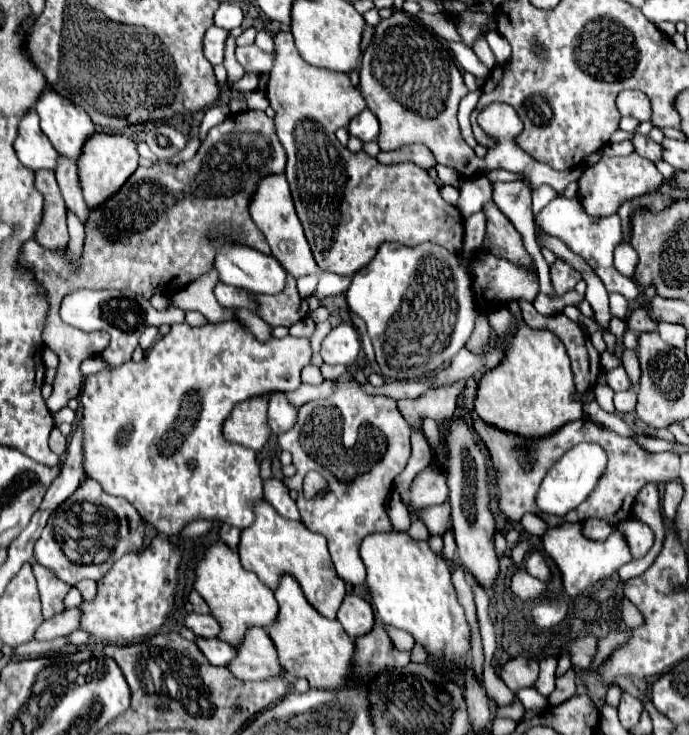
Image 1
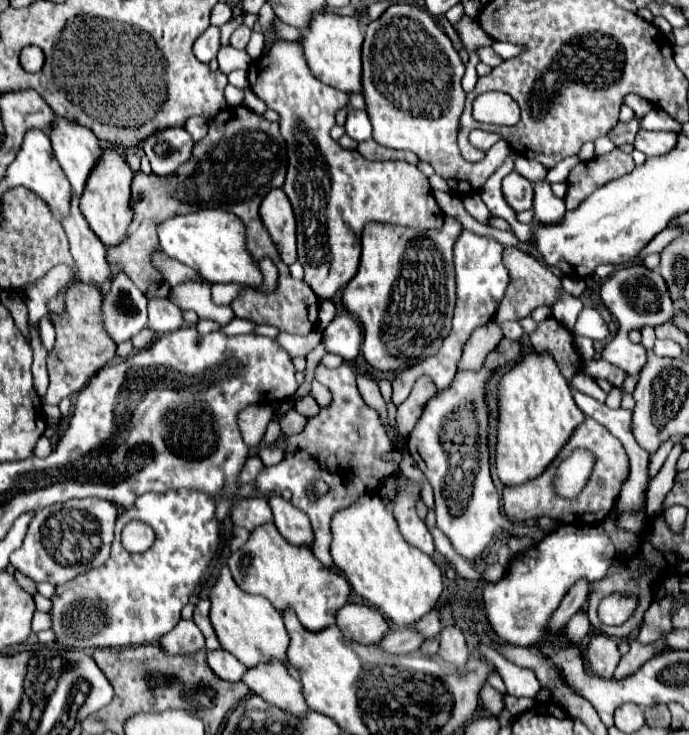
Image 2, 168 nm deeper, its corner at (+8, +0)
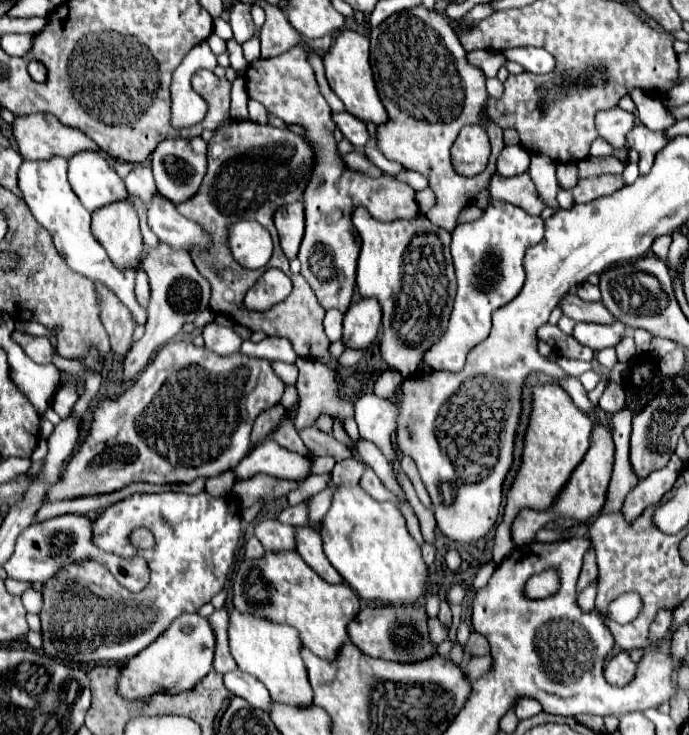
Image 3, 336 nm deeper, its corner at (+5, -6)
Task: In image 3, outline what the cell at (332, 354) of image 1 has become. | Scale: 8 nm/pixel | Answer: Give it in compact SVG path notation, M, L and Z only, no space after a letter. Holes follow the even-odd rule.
M362 298L344 314L344 342L348 348L368 348L382 326L382 308L376 298Z

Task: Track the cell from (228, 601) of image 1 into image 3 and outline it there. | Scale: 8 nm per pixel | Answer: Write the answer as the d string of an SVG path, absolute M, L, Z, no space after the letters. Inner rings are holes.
M230 610L230 652L238 664L238 668L254 678L258 678L276 702L308 708L314 706L314 694L308 682L306 666L300 656L302 640L296 630L288 626L272 626L272 622L264 622L262 618L252 618L252 614L240 614L238 610Z

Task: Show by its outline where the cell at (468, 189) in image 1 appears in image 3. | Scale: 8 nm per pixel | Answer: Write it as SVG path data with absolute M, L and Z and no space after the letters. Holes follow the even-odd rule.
M356 208L352 212L352 224L362 238L362 250L358 258L358 278L356 286L362 298L378 298L384 318L382 318L382 342L380 354L382 360L392 368L398 370L404 378L418 372L422 366L424 352L440 334L446 332L448 318L452 312L452 302L456 294L456 276L450 256L450 234L434 226L424 214L418 214L410 220L394 220L394 222L380 222L370 216L368 210Z

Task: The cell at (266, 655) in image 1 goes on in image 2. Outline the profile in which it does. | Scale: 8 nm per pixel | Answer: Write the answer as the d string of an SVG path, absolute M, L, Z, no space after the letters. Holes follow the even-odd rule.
M279 660L261 662L255 668L249 668L243 674L243 682L251 688L253 694L279 706L281 710L293 712L297 716L301 716L301 712L307 712L301 682L291 678L287 668Z

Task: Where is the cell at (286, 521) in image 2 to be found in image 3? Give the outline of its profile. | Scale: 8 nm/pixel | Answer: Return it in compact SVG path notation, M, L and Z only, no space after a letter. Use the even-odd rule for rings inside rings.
M296 526L298 532L298 554L306 560L306 564L326 582L330 584L342 584L344 578L334 570L334 566L328 562L328 558L324 556L322 550L322 538L316 530L312 528L304 528L304 526Z

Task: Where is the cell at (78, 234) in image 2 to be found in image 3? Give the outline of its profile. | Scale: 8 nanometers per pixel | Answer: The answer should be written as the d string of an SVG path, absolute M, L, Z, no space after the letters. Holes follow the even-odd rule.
M96 286L100 294L100 308L102 308L102 322L110 334L110 348L118 356L126 356L132 348L132 334L136 328L136 322L132 320L130 310L118 302L118 298L104 290L104 286Z

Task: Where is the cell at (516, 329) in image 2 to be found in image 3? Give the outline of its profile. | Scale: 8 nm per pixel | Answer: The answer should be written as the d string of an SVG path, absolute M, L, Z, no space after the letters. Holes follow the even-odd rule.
M546 323L538 329L537 334L560 355L586 362L592 361L595 356L591 348L581 345L573 336L563 333L557 325Z

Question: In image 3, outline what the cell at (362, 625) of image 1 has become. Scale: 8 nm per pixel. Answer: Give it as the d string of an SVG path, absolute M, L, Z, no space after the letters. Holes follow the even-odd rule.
M402 604L402 606L380 606L364 608L350 624L348 636L366 656L390 660L390 662L422 662L436 654L428 634L428 614L424 604Z

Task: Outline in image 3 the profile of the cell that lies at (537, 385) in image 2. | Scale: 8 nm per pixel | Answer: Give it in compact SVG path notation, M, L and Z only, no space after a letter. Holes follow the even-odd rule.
M540 384L534 386L534 404L532 404L532 416L528 424L528 432L524 438L524 454L522 454L522 466L516 474L516 480L506 496L506 508L504 516L496 528L494 538L494 560L500 564L508 554L508 536L510 526L520 510L532 508L532 510L548 510L562 488L566 486L572 470L582 462L586 450L590 448L590 432L592 432L592 420L574 406L574 402L560 390L558 384Z

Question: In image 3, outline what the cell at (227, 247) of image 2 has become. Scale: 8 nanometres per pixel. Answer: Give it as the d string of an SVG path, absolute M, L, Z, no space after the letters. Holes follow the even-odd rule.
M158 192L148 202L148 226L162 242L188 252L192 246L206 248L210 244L210 236L196 222L178 214L176 206Z

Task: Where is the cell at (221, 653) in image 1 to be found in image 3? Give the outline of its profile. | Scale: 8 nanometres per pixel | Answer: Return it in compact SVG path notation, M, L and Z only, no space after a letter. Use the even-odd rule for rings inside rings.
M240 670L228 672L228 674L224 674L224 684L234 696L244 698L248 704L252 704L264 712L270 712L272 698L270 698L268 690L250 674L244 674Z

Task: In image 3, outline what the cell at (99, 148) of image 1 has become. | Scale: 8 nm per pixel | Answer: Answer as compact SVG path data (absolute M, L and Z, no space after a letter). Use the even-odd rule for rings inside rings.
M116 202L116 206L96 210L96 214L92 214L92 234L102 242L116 268L140 270L144 242L132 202Z

